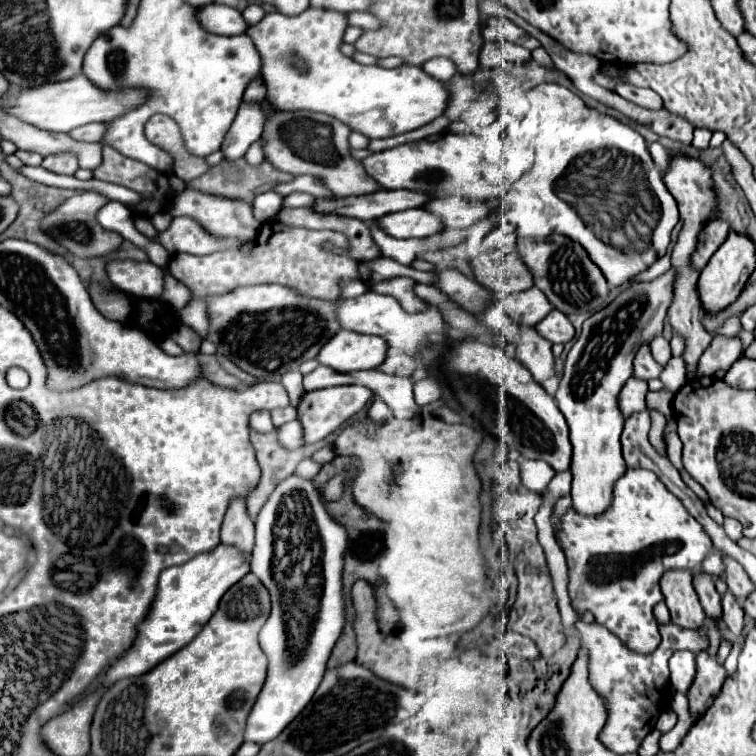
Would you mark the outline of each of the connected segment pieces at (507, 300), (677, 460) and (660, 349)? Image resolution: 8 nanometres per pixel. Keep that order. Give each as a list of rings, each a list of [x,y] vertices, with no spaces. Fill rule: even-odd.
[[[538,287],[502,297],[496,305],[502,307],[514,321],[528,326],[536,325],[552,311],[552,303],[548,303],[548,297]]]
[[[674,433],[674,435],[668,435],[668,459],[670,459],[670,463],[678,469],[678,471],[682,471],[682,441],[680,441],[680,437]]]
[[[656,337],[652,341],[652,355],[654,355],[654,359],[660,365],[666,365],[668,363],[668,359],[672,357],[672,351],[670,351],[670,345],[668,345],[668,341],[664,337]]]

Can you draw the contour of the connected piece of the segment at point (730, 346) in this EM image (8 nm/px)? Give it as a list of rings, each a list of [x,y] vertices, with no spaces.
[[[714,337],[698,361],[696,376],[714,375],[718,369],[726,371],[732,361],[738,361],[744,355],[744,349],[746,347],[734,337]]]

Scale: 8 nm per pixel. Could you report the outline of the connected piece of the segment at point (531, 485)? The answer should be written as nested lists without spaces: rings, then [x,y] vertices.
[[[522,459],[520,467],[522,467],[522,483],[532,491],[544,491],[550,479],[556,475],[552,467],[548,467],[544,461]]]

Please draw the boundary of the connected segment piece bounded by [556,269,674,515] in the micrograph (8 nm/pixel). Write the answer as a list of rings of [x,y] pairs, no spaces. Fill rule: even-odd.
[[[674,269],[650,283],[636,283],[620,293],[606,309],[584,321],[582,333],[568,351],[564,375],[556,401],[570,427],[572,455],[572,507],[582,515],[602,515],[612,505],[612,485],[626,471],[620,449],[624,417],[618,407],[618,393],[632,377],[632,359],[640,343],[662,331],[666,311],[672,303]]]

